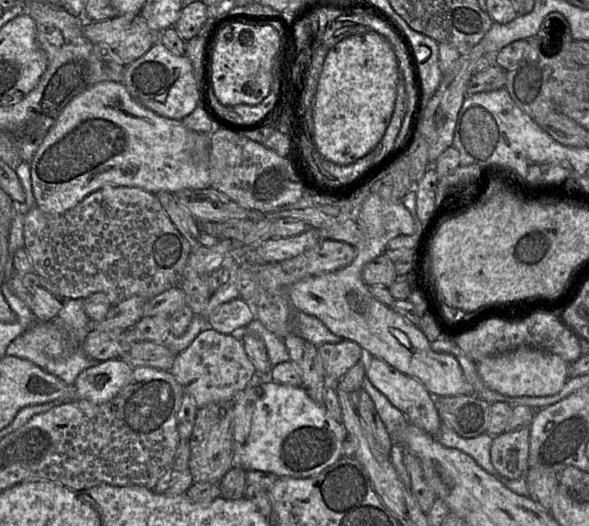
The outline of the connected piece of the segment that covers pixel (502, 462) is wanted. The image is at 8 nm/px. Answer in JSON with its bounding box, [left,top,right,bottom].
[490,427,530,479]

